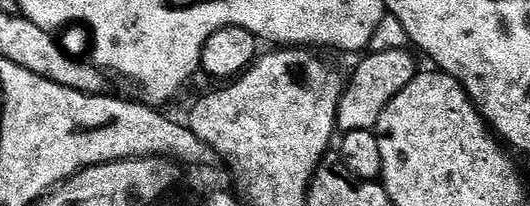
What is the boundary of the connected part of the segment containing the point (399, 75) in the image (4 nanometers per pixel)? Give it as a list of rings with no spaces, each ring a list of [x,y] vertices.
[[[394,49],[385,53],[369,51],[363,57],[365,60],[353,70],[352,77],[347,77],[340,104],[336,107],[336,127],[341,133],[375,129],[388,103],[416,76],[418,65],[411,54],[405,49]]]

